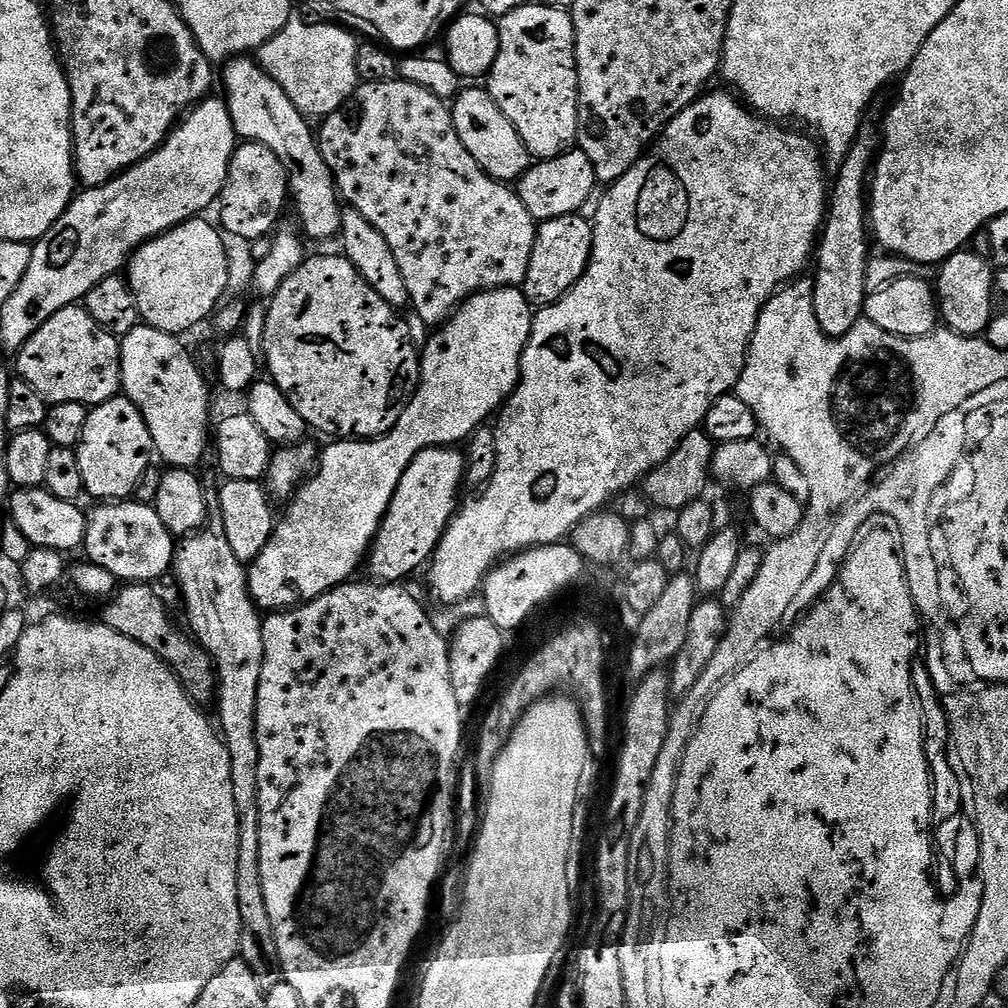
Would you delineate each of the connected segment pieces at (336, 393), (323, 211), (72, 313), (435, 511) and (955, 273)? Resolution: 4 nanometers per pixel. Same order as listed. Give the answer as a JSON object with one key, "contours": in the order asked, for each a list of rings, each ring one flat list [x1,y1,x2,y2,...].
{"contours":[[[337,254,337,256,316,256,313,260,312,257,305,259,304,265,294,270,294,274,290,274,290,278,286,278,286,282,282,282,280,289,270,298,267,311,262,357,263,363,268,363,267,375,273,384,280,387,282,394,286,394,290,406,294,406,294,410,302,414,309,429,316,431,317,428,328,436,348,436,347,438,367,440,385,436,396,425,398,418,402,418,402,410,406,410,406,406,416,393,416,383,420,380,418,348,412,345,412,332,408,329,407,322,400,317,401,313,390,307,382,298,382,294,378,294,378,290,374,290,365,282,362,274,358,274,358,270,348,261,347,256]],[[247,55,237,56,225,63,223,99,241,141,261,144,274,154,288,171,288,191,291,207,296,207,295,219,309,241,328,240,340,230,341,201,336,184,320,153,317,133,309,121,287,97,285,90]],[[82,306,63,308,42,322,15,360,19,379,30,382,50,406,62,402,95,406,122,392,120,340,102,330]],[[452,446,427,448,412,459,410,466,406,466,406,474,402,474,402,482,398,482,398,490,366,557,366,568,372,571,373,581,407,581,411,572,418,571,420,567,423,569,431,561,444,531,456,515,461,499,460,484,462,488,466,480,465,453,456,451,460,450]],[[961,250,943,261,939,265,938,271,940,271,940,277,934,280,935,296,939,305,939,319,944,324,945,322,948,323,945,324,947,331,956,332,959,336,969,338,983,337,994,315,992,291,994,290,996,272,994,271,993,265,975,250]]]}

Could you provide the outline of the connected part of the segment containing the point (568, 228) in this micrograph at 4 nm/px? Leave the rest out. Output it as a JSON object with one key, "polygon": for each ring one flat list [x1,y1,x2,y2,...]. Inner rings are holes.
{"polygon":[[584,214,563,216,543,221,537,227,534,250,530,254,530,270,522,285,524,297,533,306,558,302,582,278,592,253,592,220]]}

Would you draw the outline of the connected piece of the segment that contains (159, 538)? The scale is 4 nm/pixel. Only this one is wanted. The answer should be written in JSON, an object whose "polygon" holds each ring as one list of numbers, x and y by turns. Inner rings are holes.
{"polygon":[[134,498,119,502,100,502,95,505,96,509,86,516,86,534,82,552,85,552,87,563,102,566,115,578,117,582,124,584,151,585,152,580,159,576,168,576,172,566,172,554,174,551,174,537,166,530,162,518,158,518,155,507,151,504,139,504]]}

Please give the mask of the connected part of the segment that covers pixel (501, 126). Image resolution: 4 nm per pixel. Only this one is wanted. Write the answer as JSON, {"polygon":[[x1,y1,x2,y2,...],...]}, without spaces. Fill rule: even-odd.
{"polygon":[[461,87,450,104,454,118,454,130,458,130,458,138,462,138,462,146,470,150,470,158,482,166,488,176,505,182,519,181,524,171,530,167,530,157,522,138,518,138,518,130,510,126,510,118,498,110,494,98,487,87]]}

